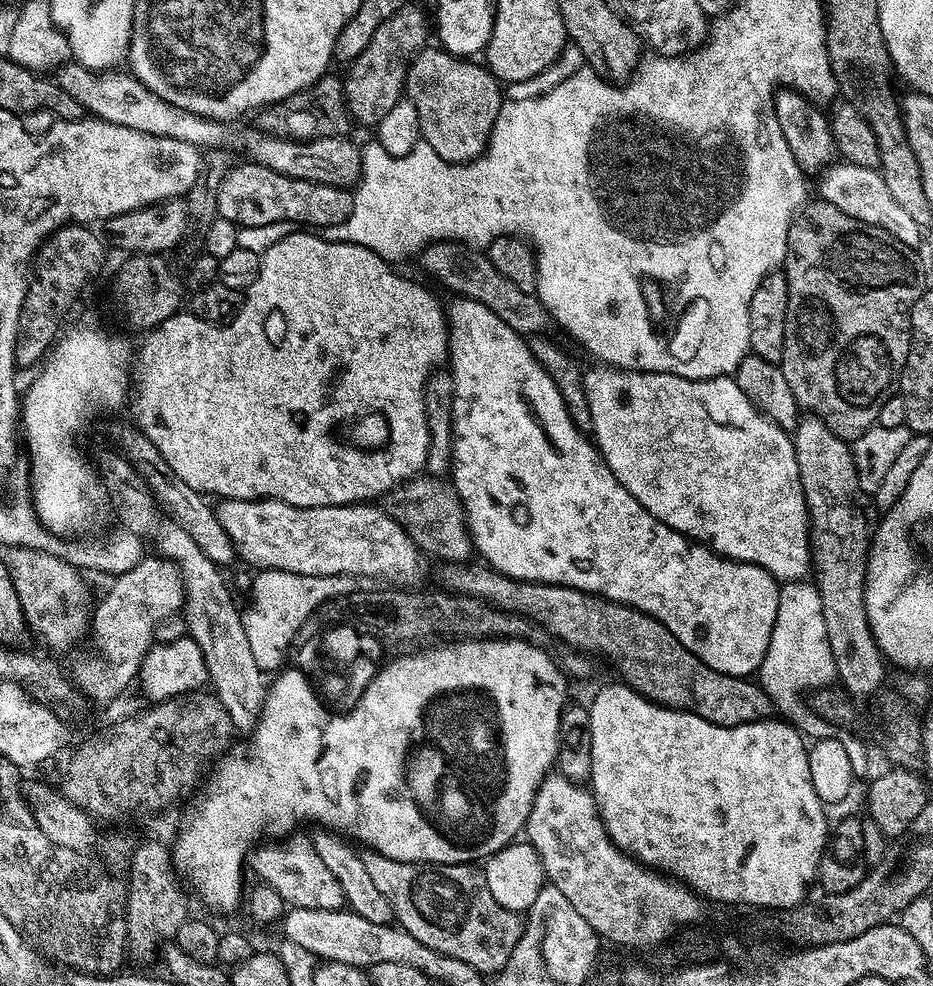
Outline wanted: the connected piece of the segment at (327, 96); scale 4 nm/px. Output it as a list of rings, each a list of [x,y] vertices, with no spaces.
[[[325,74],[318,82],[294,93],[290,98],[259,109],[254,116],[255,127],[267,135],[283,140],[317,140],[323,136],[347,137],[350,117],[348,103],[344,97],[344,82],[339,75],[332,75]]]

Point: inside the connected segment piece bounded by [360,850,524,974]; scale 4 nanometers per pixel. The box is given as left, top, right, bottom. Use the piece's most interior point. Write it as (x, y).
(448, 907)

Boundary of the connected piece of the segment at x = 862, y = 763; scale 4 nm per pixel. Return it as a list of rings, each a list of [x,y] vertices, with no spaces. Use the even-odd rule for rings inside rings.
[[[804,580],[785,583],[778,598],[778,614],[774,618],[770,646],[760,663],[758,683],[772,699],[773,709],[805,737],[813,741],[825,740],[828,736],[838,737],[842,746],[846,746],[846,754],[850,758],[850,767],[854,774],[857,778],[863,778],[868,772],[867,746],[858,737],[851,736],[848,730],[842,731],[839,725],[822,719],[819,712],[810,710],[806,700],[804,705],[804,700],[800,697],[803,692],[808,694],[813,690],[829,687],[835,680],[834,654],[830,654],[830,638],[826,638],[826,618],[822,618],[822,598],[815,583]]]

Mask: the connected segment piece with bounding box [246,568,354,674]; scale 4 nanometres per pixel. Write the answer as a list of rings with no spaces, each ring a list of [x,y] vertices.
[[[273,568],[255,574],[257,576],[252,580],[252,601],[248,604],[248,612],[246,610],[246,625],[251,653],[261,671],[270,674],[285,663],[284,651],[288,643],[291,645],[295,641],[299,627],[311,612],[328,600],[347,597],[353,591],[354,580],[351,576],[299,576]]]

